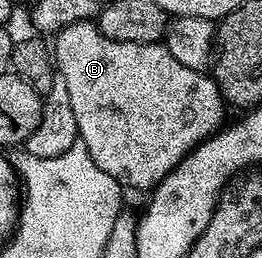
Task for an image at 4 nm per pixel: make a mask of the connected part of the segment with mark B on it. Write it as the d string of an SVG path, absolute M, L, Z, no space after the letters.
M83 21L68 25L53 36L52 58L57 74L68 85L68 101L72 101L72 113L76 113L81 146L124 189L135 187L149 192L157 187L199 143L218 132L227 118L228 104L213 78L180 65L161 42L112 41L104 37L97 22Z

